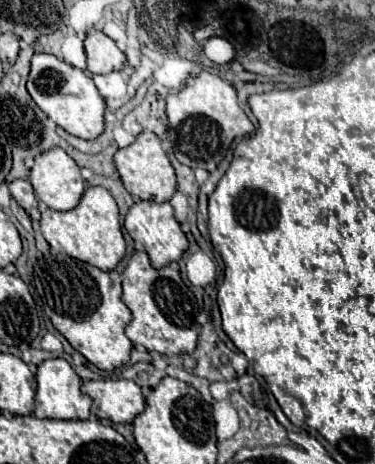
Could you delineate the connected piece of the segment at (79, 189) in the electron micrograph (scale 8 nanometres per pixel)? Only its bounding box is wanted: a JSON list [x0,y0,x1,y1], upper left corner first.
[29,148,85,210]

